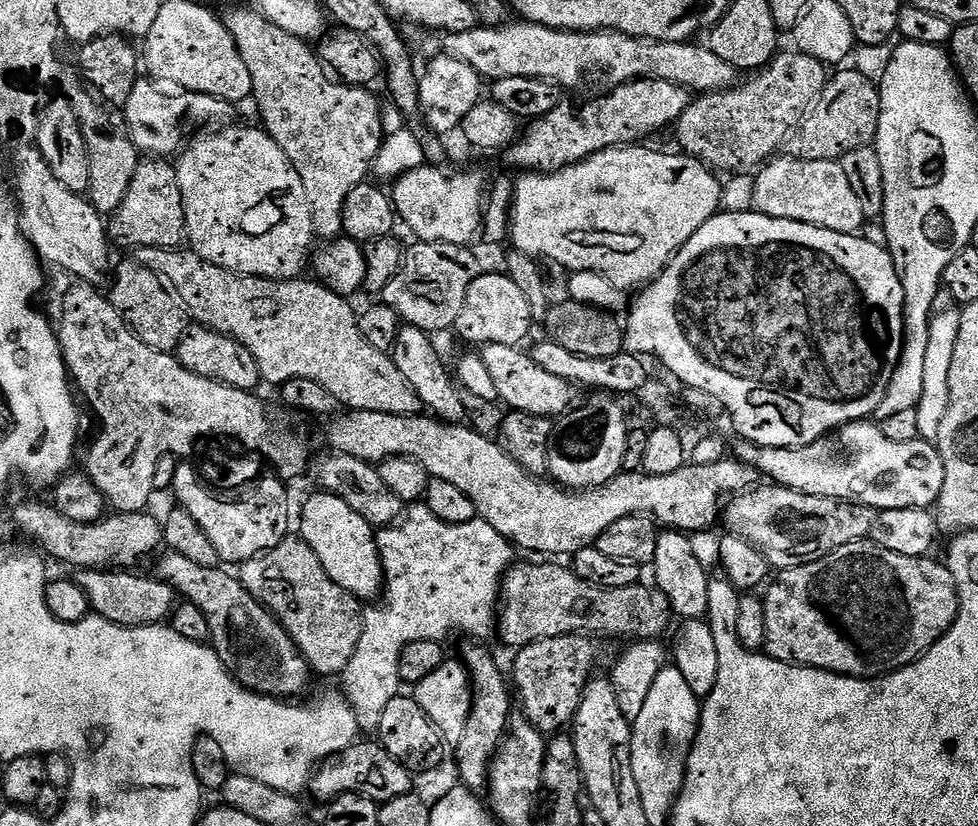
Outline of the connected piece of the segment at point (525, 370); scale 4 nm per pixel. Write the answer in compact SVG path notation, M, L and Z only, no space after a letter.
M486 344L479 353L482 362L486 364L490 372L490 377L493 378L499 399L505 405L508 403L507 407L514 412L525 412L549 418L559 418L565 415L573 407L574 385L562 378L554 378L552 374L546 374L540 366L534 363L527 351L520 351L524 350L519 347Z

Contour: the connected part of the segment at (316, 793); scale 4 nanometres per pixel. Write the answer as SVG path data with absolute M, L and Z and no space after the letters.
M383 743L351 744L346 750L334 754L312 773L310 793L316 800L331 802L342 794L359 792L361 796L385 804L399 796L409 795L413 791L413 773L393 753L384 749Z

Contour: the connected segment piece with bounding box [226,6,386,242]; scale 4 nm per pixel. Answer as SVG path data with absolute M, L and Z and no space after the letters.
M245 6L241 12L230 13L226 16L226 25L242 62L249 70L251 99L256 100L256 108L264 119L262 127L270 138L274 138L274 142L278 142L290 166L294 166L298 178L302 178L306 202L310 202L313 237L320 239L321 236L324 242L339 241L344 231L342 210L346 206L346 198L350 198L350 190L354 190L354 186L369 179L376 156L386 139L382 104L376 101L375 94L367 87L337 82L321 64L319 55L308 49L311 47L305 41L278 30L278 26L259 16L251 7Z

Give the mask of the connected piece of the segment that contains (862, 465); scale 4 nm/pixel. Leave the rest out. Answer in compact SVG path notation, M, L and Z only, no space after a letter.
M857 420L844 424L834 432L827 432L822 438L801 448L759 448L757 444L737 443L735 459L749 464L761 477L768 476L773 485L789 488L807 496L842 500L861 504L873 510L906 510L907 508L931 509L939 501L944 481L944 463L935 443L924 439L910 442L892 442L883 434L881 425L868 420Z

